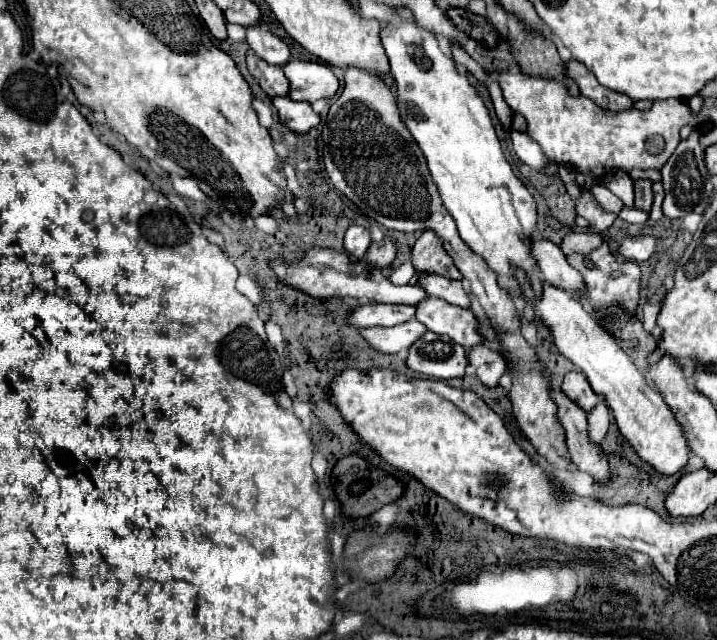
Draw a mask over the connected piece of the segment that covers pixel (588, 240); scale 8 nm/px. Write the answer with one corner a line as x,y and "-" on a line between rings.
572,231
568,235
564,235
564,239
560,241
560,249
564,255
572,255
572,253
582,253
588,255
590,249
600,247
602,237
588,233
588,231

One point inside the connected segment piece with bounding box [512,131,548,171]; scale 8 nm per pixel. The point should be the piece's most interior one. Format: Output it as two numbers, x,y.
528,151

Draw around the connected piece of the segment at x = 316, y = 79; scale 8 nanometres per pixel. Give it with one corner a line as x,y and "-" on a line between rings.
290,59
282,67
290,81
290,99
314,103
318,99
332,99
338,91
338,79
324,63
306,59

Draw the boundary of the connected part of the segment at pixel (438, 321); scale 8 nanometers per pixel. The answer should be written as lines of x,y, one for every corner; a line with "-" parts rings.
426,299
426,303
418,303
416,319
436,335
448,335
462,347
478,347
486,339
478,331
478,317
470,309
462,309
450,305
442,299

